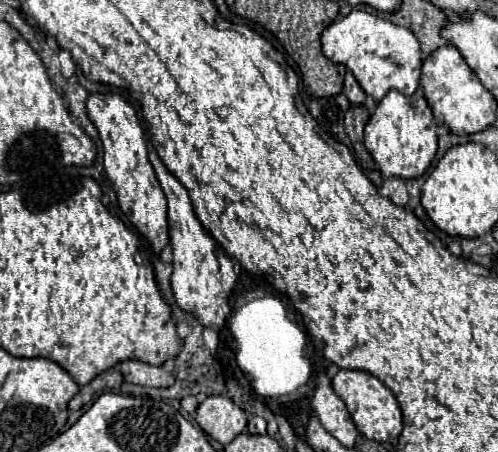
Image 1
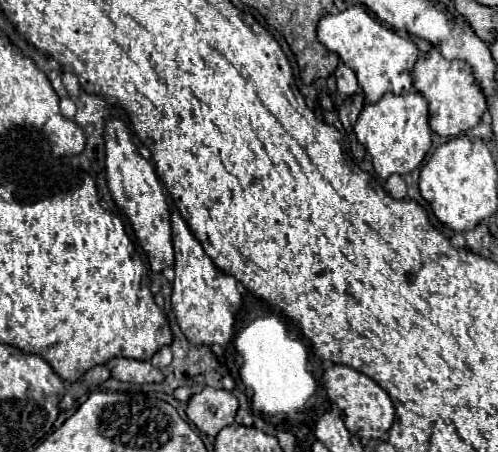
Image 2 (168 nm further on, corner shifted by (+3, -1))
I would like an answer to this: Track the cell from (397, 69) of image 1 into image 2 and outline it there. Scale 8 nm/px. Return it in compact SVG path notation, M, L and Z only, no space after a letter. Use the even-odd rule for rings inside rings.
M351 6L339 14L327 14L317 24L319 42L335 52L357 76L367 102L377 102L383 94L407 94L413 86L413 64L417 62L417 46L401 38L393 28L381 24L361 6Z

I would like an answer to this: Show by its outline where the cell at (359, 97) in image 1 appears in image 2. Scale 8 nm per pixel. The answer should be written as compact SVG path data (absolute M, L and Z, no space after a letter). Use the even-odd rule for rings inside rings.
M339 62L337 70L335 70L335 78L337 78L337 90L345 96L353 96L357 92L357 78L355 72L345 66L343 62Z

